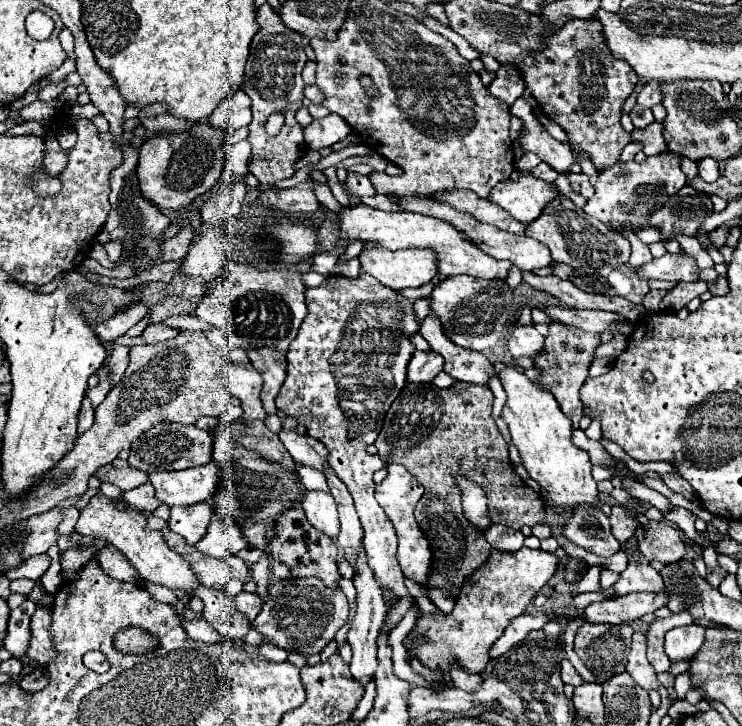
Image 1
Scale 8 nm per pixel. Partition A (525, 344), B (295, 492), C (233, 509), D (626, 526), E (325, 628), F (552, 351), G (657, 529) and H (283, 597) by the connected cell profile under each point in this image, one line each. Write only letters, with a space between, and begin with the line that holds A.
A
B C
D
E H
F
G

